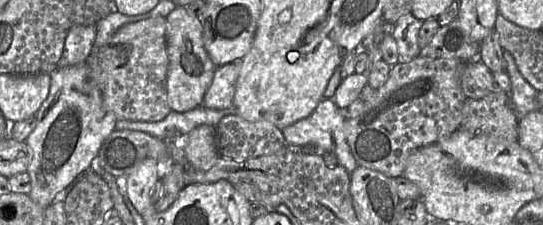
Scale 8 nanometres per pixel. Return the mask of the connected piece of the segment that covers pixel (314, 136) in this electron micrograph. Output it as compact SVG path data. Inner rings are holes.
M340 66L332 74L324 92L324 98L315 110L306 118L282 129L287 147L295 151L309 152L322 155L325 152L334 152L338 164L342 165L350 174L358 166L345 134L346 111L340 109L334 102L333 97L337 87L343 79L340 75Z

